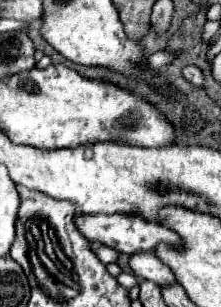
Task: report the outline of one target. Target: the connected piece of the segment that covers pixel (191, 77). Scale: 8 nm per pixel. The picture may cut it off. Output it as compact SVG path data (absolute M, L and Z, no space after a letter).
M184 67L184 79L186 81L190 81L192 85L196 85L196 87L202 87L202 81L204 81L204 77L202 77L202 71L198 69L198 67Z

